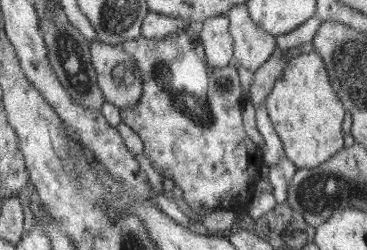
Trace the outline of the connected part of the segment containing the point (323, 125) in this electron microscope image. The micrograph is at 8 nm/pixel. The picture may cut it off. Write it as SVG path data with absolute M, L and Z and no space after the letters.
M317 51L291 58L264 99L264 104L276 138L283 141L285 156L298 169L319 167L340 153L346 109L343 109L344 103L333 90L328 68Z

